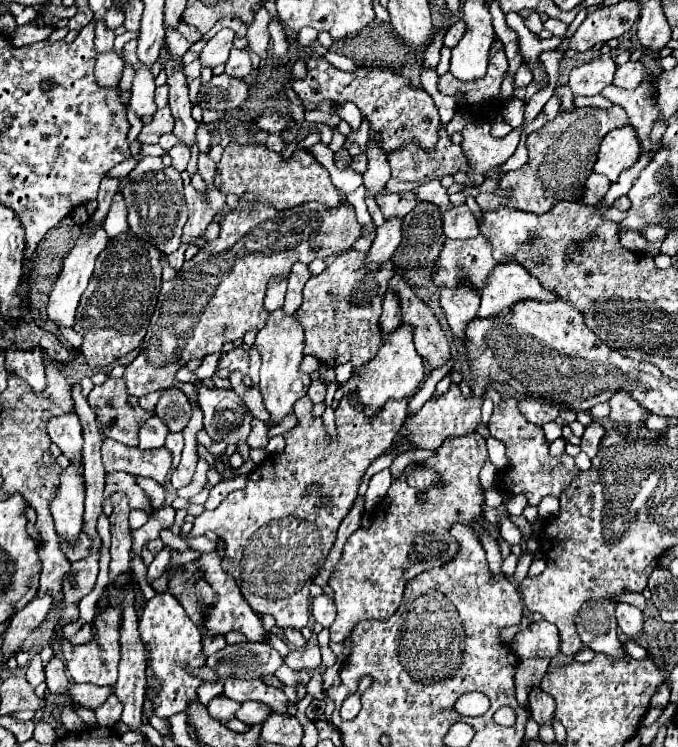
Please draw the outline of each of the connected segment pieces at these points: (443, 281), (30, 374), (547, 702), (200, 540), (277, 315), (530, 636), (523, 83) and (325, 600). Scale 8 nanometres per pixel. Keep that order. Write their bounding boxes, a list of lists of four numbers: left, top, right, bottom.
[[432,235,494,289],[6,347,46,391],[528,687,554,723],[186,535,216,553],[256,309,312,425],[510,621,558,659],[514,65,533,87],[312,595,336,627]]

